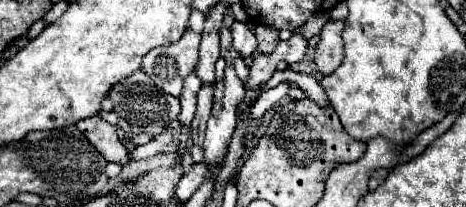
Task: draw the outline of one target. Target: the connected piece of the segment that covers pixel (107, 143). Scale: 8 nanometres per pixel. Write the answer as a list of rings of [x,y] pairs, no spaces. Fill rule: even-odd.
[[[91,116],[85,120],[77,122],[77,128],[83,132],[83,136],[97,148],[97,152],[113,164],[119,166],[127,166],[129,164],[129,156],[127,150],[123,146],[123,142],[119,140],[115,126],[111,126],[109,122],[105,122],[99,116]]]

